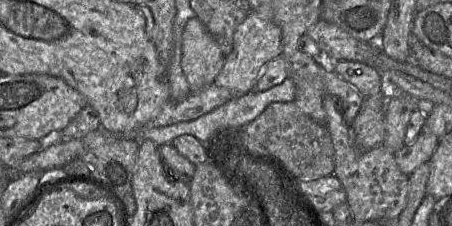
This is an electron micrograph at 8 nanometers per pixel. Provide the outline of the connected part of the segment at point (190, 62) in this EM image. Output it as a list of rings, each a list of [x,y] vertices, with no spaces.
[[[197,17],[189,19],[182,35],[181,66],[191,91],[213,84],[224,63],[225,56],[203,23]]]

